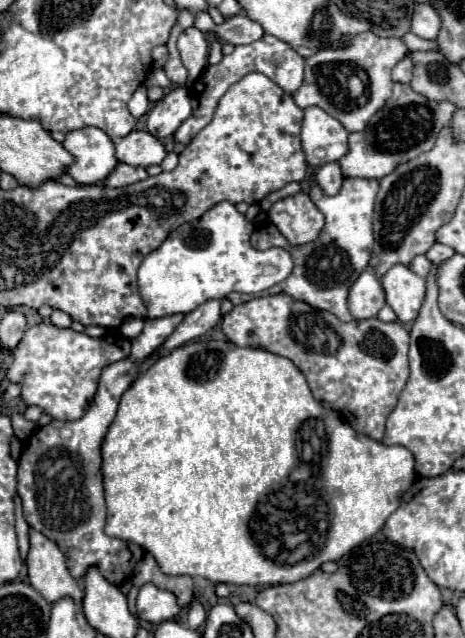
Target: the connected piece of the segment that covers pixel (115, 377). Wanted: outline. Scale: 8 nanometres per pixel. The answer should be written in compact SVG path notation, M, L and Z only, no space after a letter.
M169 315L161 319L145 319L145 329L131 347L131 357L117 361L103 369L99 389L87 413L79 421L51 421L39 427L23 447L19 457L19 497L23 501L23 515L31 529L43 533L59 545L67 559L67 567L75 579L83 579L89 567L97 567L99 573L113 585L125 583L131 577L135 565L145 555L139 545L127 543L105 535L105 499L101 479L101 441L115 417L121 393L133 383L143 361L175 331L183 315Z

